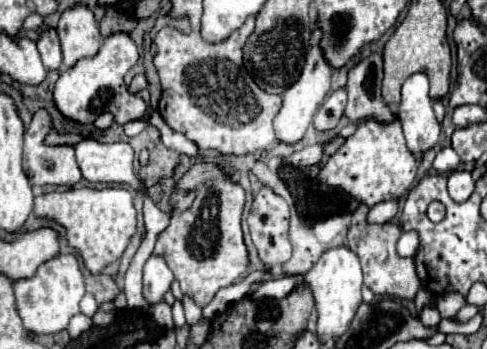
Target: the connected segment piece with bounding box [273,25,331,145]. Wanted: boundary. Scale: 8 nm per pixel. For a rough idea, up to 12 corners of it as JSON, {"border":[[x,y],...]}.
{"border":[[321,27],[311,35],[305,67],[283,93],[273,121],[277,139],[305,135],[331,89]]}

